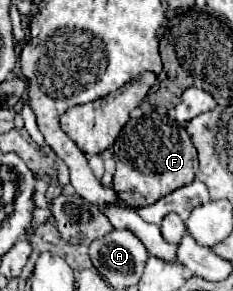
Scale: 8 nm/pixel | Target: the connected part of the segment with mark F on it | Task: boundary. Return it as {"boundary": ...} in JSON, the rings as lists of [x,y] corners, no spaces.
{"boundary":[[[155,109],[151,115],[133,115],[125,123],[113,145],[113,157],[117,163],[113,189],[131,207],[151,205],[167,193],[189,185],[199,167],[197,149],[193,147],[185,127],[173,121],[167,113],[159,115]]]}

